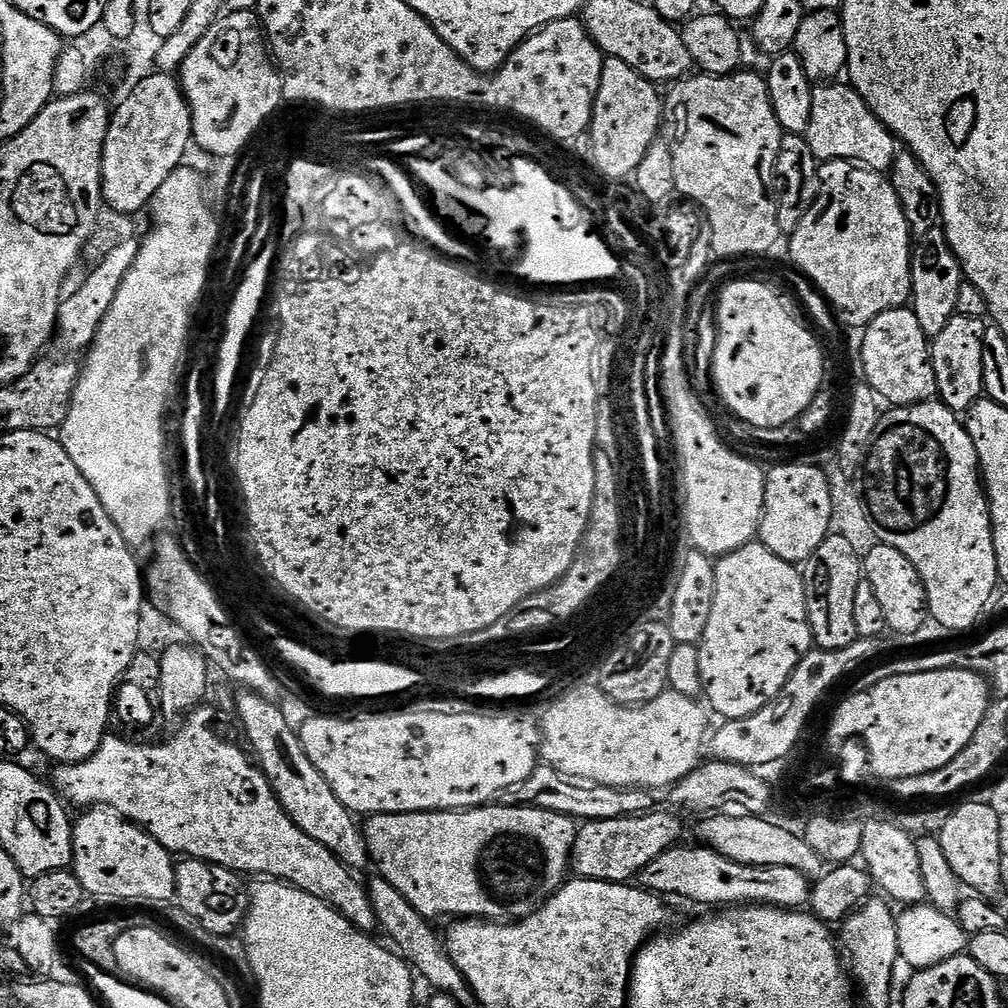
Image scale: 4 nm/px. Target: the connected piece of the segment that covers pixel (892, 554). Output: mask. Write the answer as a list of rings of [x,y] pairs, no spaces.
[[[879,542],[873,543],[873,548],[863,553],[863,579],[874,586],[874,594],[878,594],[882,610],[886,613],[888,632],[897,632],[900,636],[912,636],[924,623],[929,623],[930,613],[928,599],[922,578],[918,570],[914,570],[914,562],[902,554],[902,550],[894,550],[894,546],[886,546]]]

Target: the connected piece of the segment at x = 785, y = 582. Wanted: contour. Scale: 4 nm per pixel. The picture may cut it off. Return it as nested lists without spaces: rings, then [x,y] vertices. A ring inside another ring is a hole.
[[[753,542],[734,550],[730,554],[719,557],[715,561],[716,566],[716,590],[714,592],[714,610],[710,610],[710,622],[706,622],[706,634],[702,634],[699,642],[700,657],[698,662],[702,665],[702,682],[704,683],[703,695],[708,696],[706,704],[713,713],[714,711],[724,720],[737,720],[738,718],[750,718],[750,714],[758,714],[762,706],[766,706],[786,686],[790,674],[802,662],[802,658],[808,652],[813,651],[812,627],[808,621],[808,603],[806,602],[806,590],[801,569],[797,565],[778,558],[778,554],[770,554],[766,546],[759,542]]]

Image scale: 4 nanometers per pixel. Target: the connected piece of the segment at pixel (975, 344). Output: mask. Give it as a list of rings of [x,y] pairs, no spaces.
[[[955,315],[930,344],[932,365],[936,375],[936,391],[946,407],[957,414],[967,413],[968,409],[984,396],[982,382],[982,338],[986,324],[984,320],[975,320]]]

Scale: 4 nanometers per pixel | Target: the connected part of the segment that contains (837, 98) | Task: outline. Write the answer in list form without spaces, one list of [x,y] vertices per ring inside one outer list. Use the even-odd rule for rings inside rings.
[[[824,82],[813,87],[814,110],[810,112],[810,126],[806,133],[810,150],[814,150],[817,161],[851,160],[853,164],[861,165],[875,172],[887,173],[892,163],[896,161],[898,141],[884,123],[876,117],[874,110],[866,106],[862,94],[853,90],[847,82]]]

